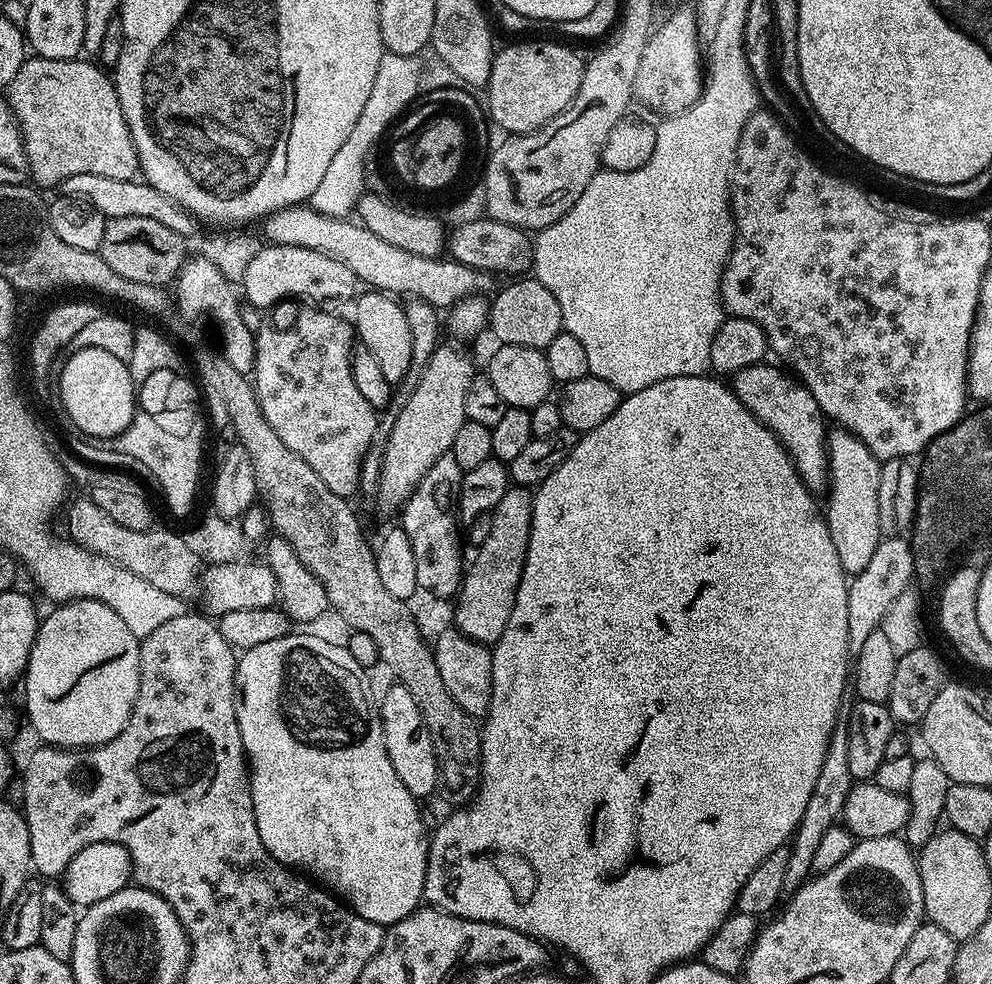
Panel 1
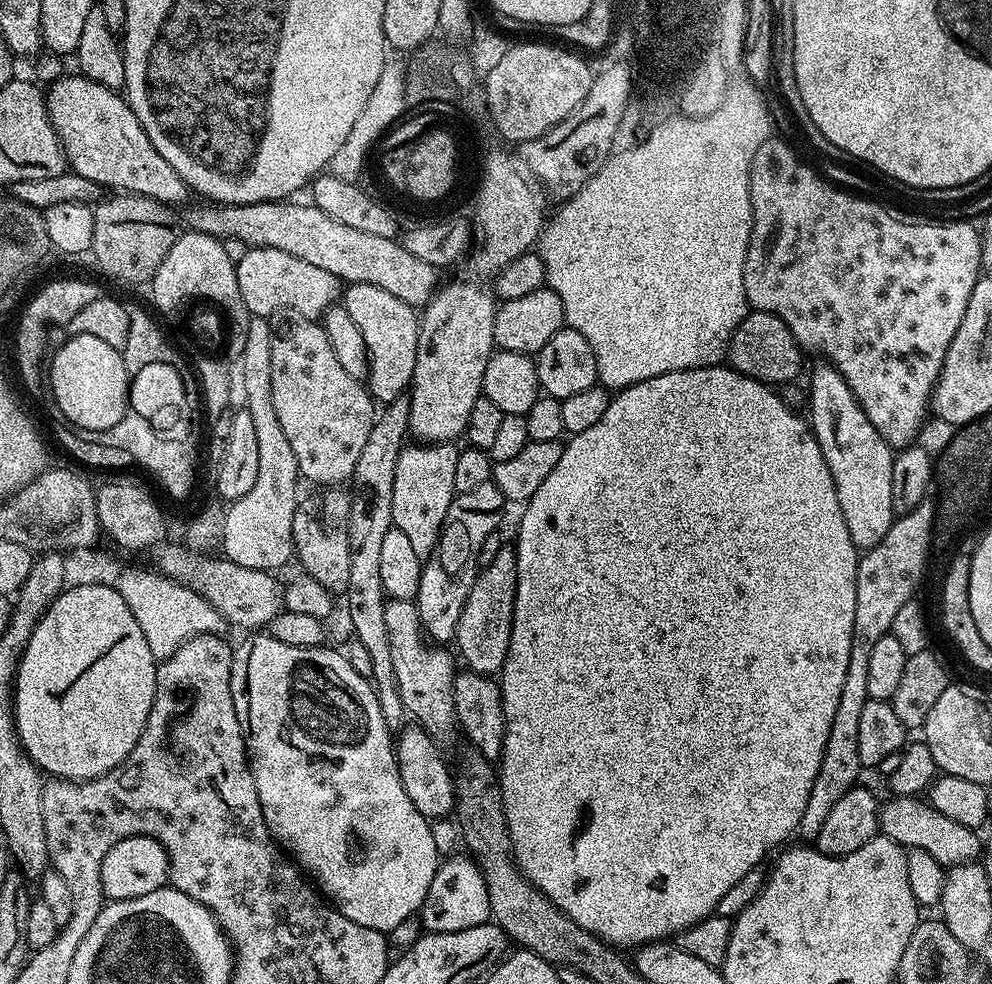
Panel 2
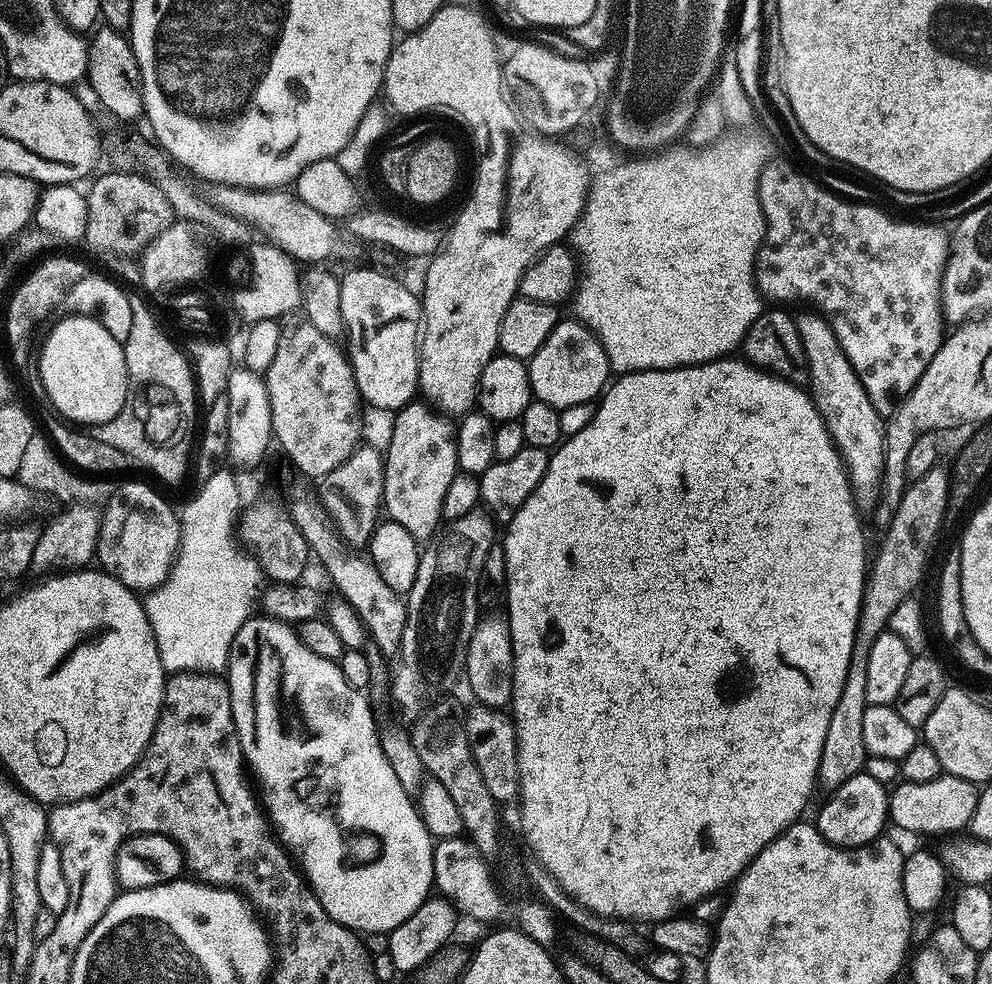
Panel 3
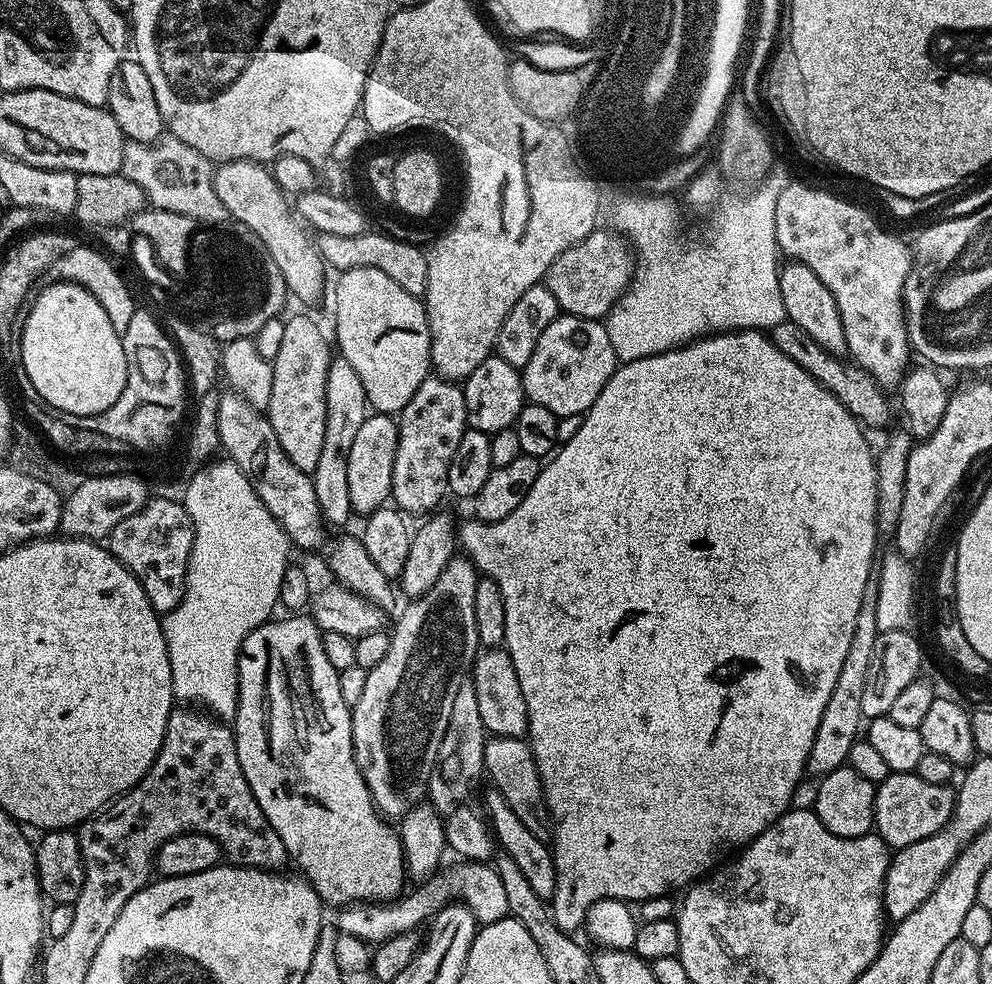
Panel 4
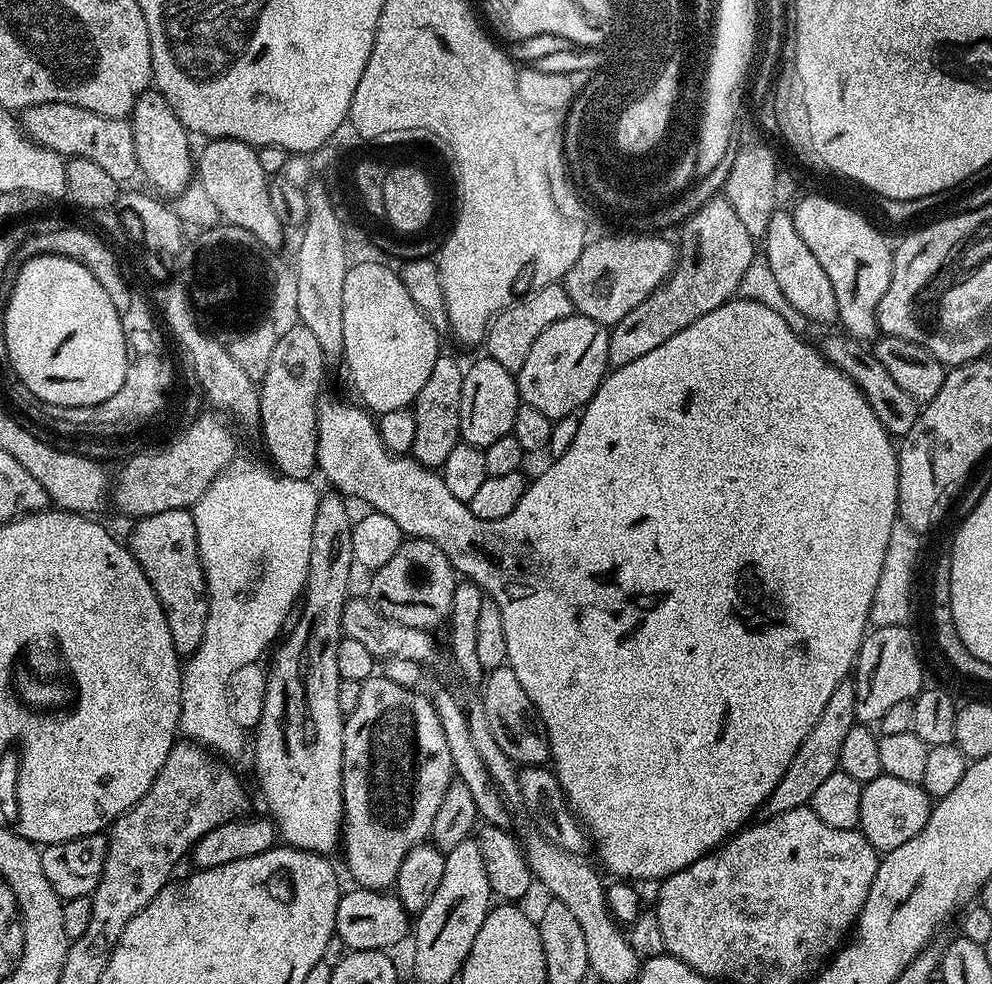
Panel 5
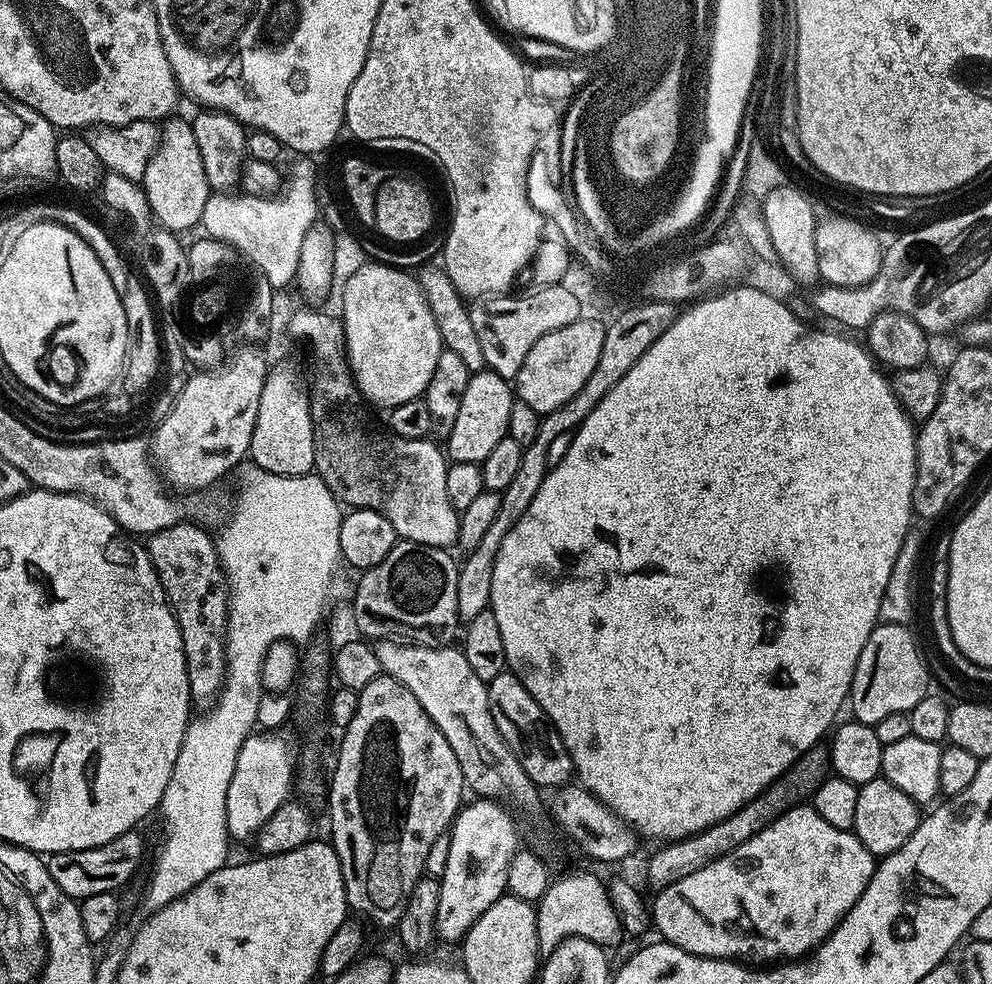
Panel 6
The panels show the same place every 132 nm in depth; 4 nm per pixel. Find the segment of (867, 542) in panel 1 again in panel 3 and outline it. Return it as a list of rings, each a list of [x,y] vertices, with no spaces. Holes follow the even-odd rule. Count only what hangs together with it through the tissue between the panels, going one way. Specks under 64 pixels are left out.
[[[815,310],[808,312],[796,312],[794,319],[796,329],[802,338],[802,346],[806,350],[808,359],[808,370],[810,373],[810,395],[816,409],[824,415],[824,423],[828,425],[832,439],[836,441],[836,446],[843,456],[848,475],[852,481],[852,491],[861,501],[868,500],[877,495],[880,490],[880,478],[884,473],[884,426],[885,417],[874,410],[874,402],[870,402],[870,394],[862,386],[854,366],[850,366],[850,358],[846,358],[846,350],[842,350],[842,342],[838,342],[838,334],[834,334],[832,324],[827,316]]]

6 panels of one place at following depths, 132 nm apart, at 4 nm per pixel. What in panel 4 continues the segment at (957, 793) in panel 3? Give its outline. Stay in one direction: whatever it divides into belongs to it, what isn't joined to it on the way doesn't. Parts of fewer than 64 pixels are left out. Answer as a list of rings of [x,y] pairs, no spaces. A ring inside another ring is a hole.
[[[889,772],[887,778],[876,785],[874,832],[884,839],[889,849],[905,848],[938,834],[948,825],[955,808],[956,793],[949,785],[922,782],[915,772]]]

